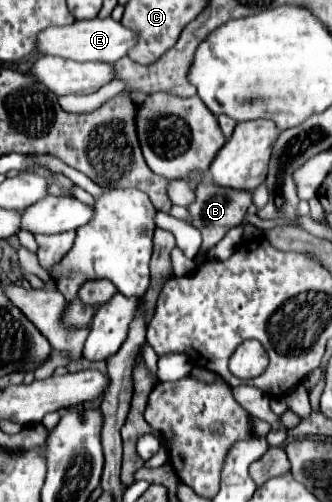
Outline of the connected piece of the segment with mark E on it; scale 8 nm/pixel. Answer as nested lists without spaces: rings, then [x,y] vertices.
[[[112,17],[106,19],[88,19],[74,21],[66,27],[50,27],[38,35],[38,53],[42,55],[58,55],[74,61],[108,61],[116,63],[120,57],[126,57],[128,51],[138,43],[138,33],[124,27],[120,21]]]

